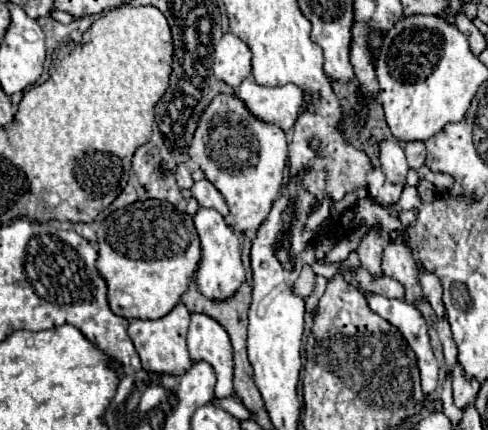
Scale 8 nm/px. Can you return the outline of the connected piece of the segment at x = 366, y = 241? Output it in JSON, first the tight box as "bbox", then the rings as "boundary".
{"bbox":[356,226,390,276],"boundary":[[[372,226],[358,244],[356,252],[360,256],[360,264],[374,276],[382,274],[380,260],[382,260],[382,250],[386,248],[388,242],[390,242],[390,234],[380,226]]]}

